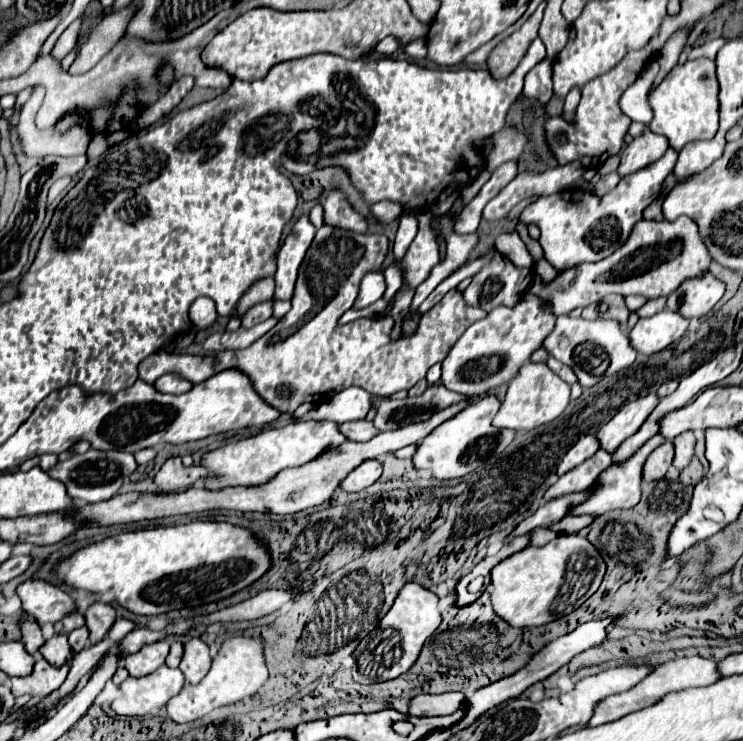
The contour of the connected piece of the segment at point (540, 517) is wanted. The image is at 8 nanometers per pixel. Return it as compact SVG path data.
M587 489L587 491L583 491L583 493L573 493L573 495L567 495L567 497L559 497L559 499L555 499L555 501L549 501L549 503L541 505L531 517L527 517L525 521L521 521L521 523L513 529L513 533L511 533L507 539L525 535L525 533L529 533L531 529L535 529L535 527L539 527L539 525L551 527L551 525L559 523L559 521L567 515L569 507L579 505L581 501L585 501L585 497L589 495L589 491L591 491L591 489Z

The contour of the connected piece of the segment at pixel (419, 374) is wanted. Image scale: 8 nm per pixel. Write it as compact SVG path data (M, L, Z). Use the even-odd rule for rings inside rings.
M323 225L299 267L291 311L279 319L269 333L241 351L221 351L211 355L157 351L139 364L138 378L153 384L164 374L164 368L169 368L171 373L181 375L197 385L223 369L235 367L247 373L255 383L255 391L281 413L293 413L305 401L321 403L327 395L331 397L347 387L361 387L379 397L389 397L401 389L411 389L427 375L431 365L447 357L449 349L463 335L463 331L487 313L467 305L461 291L453 289L447 293L447 301L439 301L427 313L405 317L399 339L390 337L395 326L395 319L391 315L357 319L337 327L337 319L345 313L345 309L351 309L363 275L381 269L387 243L389 241L383 234L353 233Z

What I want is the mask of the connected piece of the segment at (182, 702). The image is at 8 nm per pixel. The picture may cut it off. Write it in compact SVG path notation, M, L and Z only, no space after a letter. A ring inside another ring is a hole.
M233 635L221 645L217 655L213 657L209 673L197 685L191 685L191 683L183 685L179 695L175 695L167 703L165 709L167 709L167 715L175 723L189 723L189 721L195 721L195 719L211 713L217 707L231 705L231 703L237 703L245 697L255 695L265 685L267 679L269 679L269 669L265 663L265 641L263 641L263 637L259 637L259 635L257 637Z

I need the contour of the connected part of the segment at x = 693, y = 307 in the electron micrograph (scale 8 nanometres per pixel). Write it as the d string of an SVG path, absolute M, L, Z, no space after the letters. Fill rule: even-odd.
M711 271L699 277L683 281L669 297L667 309L681 313L687 319L699 319L707 315L725 293L725 283L719 281Z

